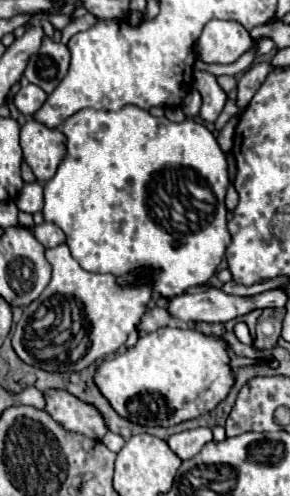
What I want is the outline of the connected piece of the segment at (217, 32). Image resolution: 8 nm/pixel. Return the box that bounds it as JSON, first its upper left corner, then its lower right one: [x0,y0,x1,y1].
[195,20,253,64]

